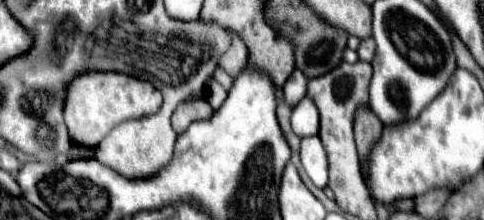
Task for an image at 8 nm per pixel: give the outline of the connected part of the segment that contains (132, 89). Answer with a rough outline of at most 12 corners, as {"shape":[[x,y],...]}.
{"shape":[[117,72],[69,86],[65,122],[95,148],[119,122],[151,116],[161,92]]}

